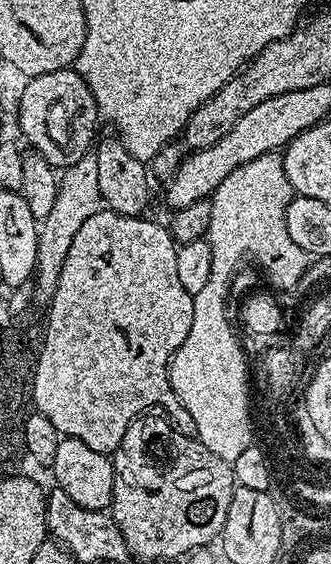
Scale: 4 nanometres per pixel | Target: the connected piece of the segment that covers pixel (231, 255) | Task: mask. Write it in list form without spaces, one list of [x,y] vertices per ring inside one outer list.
[[[269,153],[258,157],[234,169],[218,185],[211,195],[210,225],[207,240],[210,245],[210,281],[194,296],[194,321],[190,321],[190,333],[186,333],[186,341],[172,355],[168,362],[168,380],[178,397],[180,404],[190,413],[196,430],[195,438],[210,453],[226,460],[236,459],[236,443],[242,441],[242,415],[244,414],[244,396],[250,392],[248,386],[248,363],[244,360],[244,351],[228,324],[228,311],[224,306],[228,303],[228,286],[234,280],[247,259],[256,259],[256,263],[268,274],[268,279],[276,287],[288,291],[300,283],[300,278],[308,271],[310,256],[286,233],[286,209],[288,202],[294,197],[290,181],[286,177],[284,160],[279,154]]]

